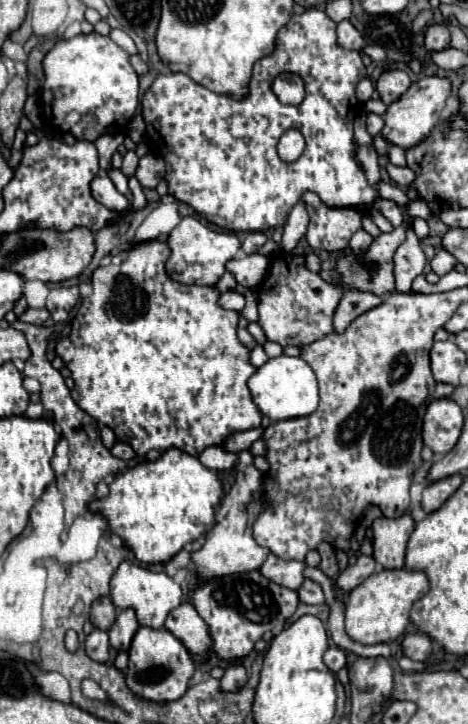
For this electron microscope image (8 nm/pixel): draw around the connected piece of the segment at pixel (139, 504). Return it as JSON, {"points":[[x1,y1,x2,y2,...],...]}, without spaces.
{"points":[[167,449,157,461,139,463,115,477,105,499,95,499,91,511,99,511,109,521,109,531,117,533,143,563,165,563,177,555,185,543,209,533,215,525,215,509,223,497,223,485,215,471,207,469,199,457,181,449]]}

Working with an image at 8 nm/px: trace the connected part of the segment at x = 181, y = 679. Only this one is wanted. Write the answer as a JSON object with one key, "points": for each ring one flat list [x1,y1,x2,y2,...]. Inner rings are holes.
{"points":[[139,627,139,631,131,641,129,669,125,677,127,677,127,687,145,699,175,701,187,691,189,679,193,677,195,669,197,669,195,659,171,631]]}

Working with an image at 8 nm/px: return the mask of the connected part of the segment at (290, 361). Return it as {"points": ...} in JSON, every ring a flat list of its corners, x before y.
{"points":[[279,355,275,359,269,359,263,367,257,369,257,373,249,379,249,389,253,395,255,405,261,409,263,415,267,415,271,421,283,421,283,419,295,419,295,417,307,417,311,415,319,405,319,387,313,369,307,361,301,357,289,357]]}

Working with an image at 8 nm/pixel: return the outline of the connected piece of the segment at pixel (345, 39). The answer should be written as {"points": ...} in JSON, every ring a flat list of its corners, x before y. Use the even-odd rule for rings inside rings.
{"points":[[343,20,337,24,337,42,349,50,363,51,363,47,365,47,365,39,349,20]]}

